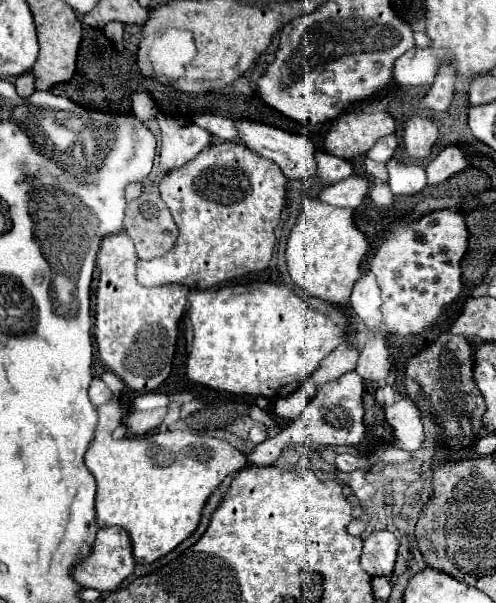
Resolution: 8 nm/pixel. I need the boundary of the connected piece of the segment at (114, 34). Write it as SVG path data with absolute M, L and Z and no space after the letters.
M110 21L110 23L104 27L104 33L106 33L106 37L108 37L110 41L114 41L114 43L122 41L122 37L124 37L124 25L122 25L122 21Z

